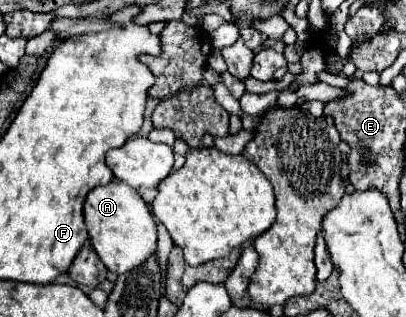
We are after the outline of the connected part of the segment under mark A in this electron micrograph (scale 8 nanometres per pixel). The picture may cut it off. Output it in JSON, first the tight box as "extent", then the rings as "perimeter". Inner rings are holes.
{"extent":[85,179,157,273],"perimeter":[[[113,179],[107,185],[99,185],[89,191],[85,199],[85,225],[89,231],[89,241],[103,261],[103,265],[113,273],[127,273],[135,265],[141,265],[157,249],[157,229],[155,219],[143,197],[127,183]]]}

